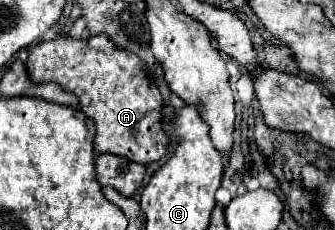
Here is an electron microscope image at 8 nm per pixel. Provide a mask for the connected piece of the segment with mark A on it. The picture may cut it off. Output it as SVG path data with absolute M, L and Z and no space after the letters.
M99 34L87 40L57 36L55 40L39 42L31 48L25 66L31 82L57 82L65 92L79 98L79 110L85 112L97 128L93 140L95 154L99 154L95 158L97 182L131 196L143 180L143 164L161 160L167 152L167 136L159 124L163 98L145 62L129 50L117 48L105 34Z

